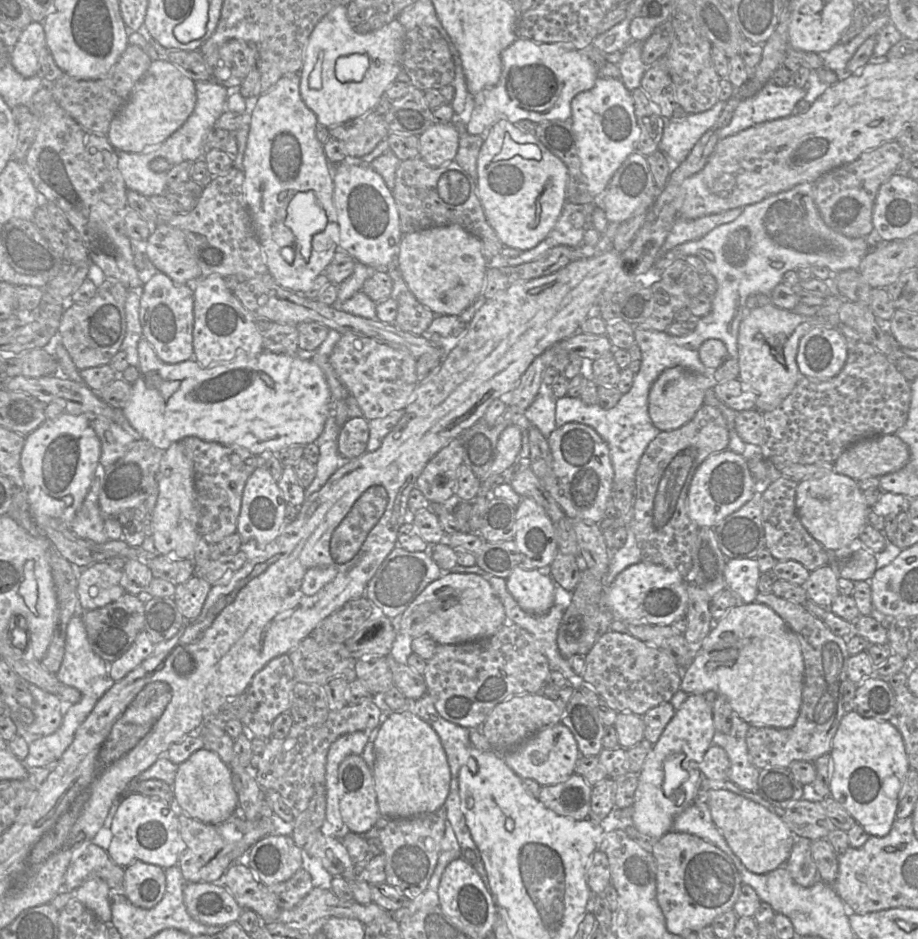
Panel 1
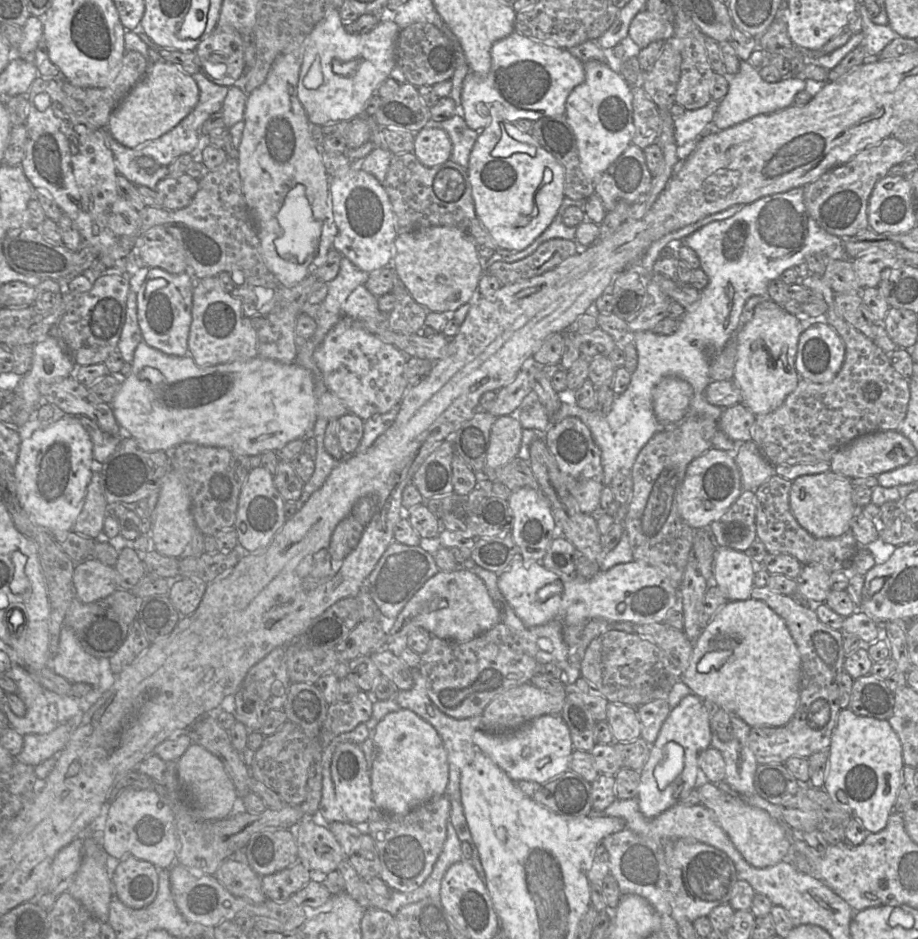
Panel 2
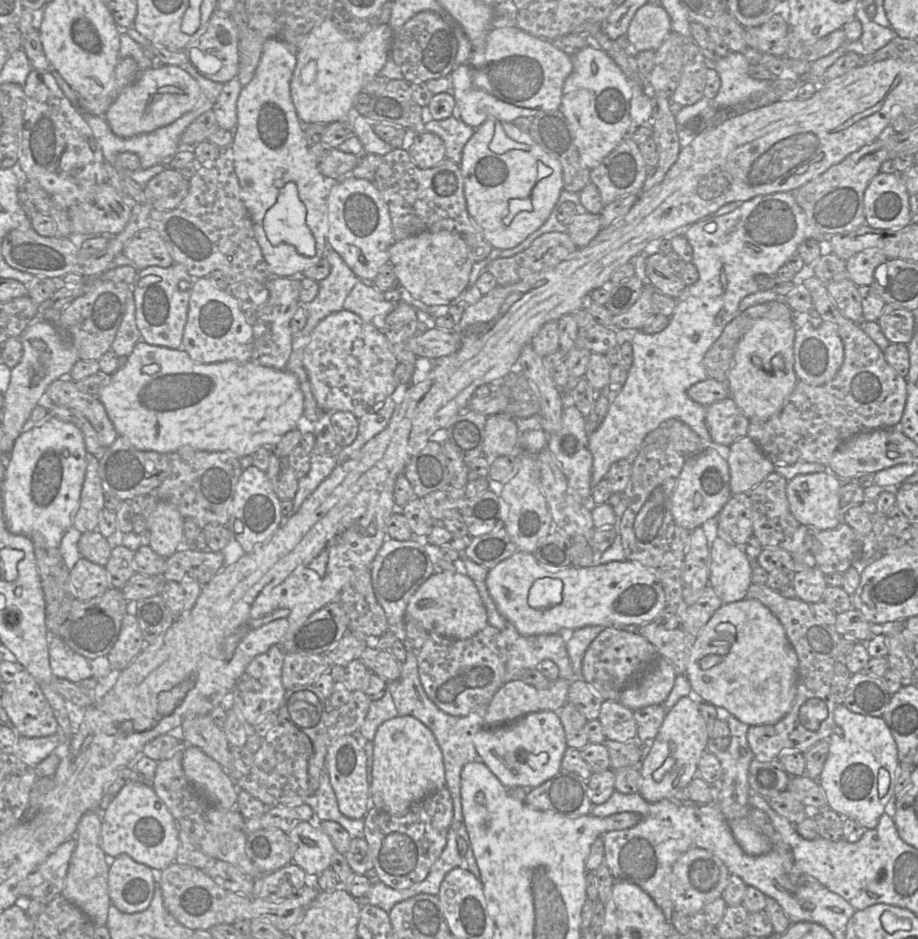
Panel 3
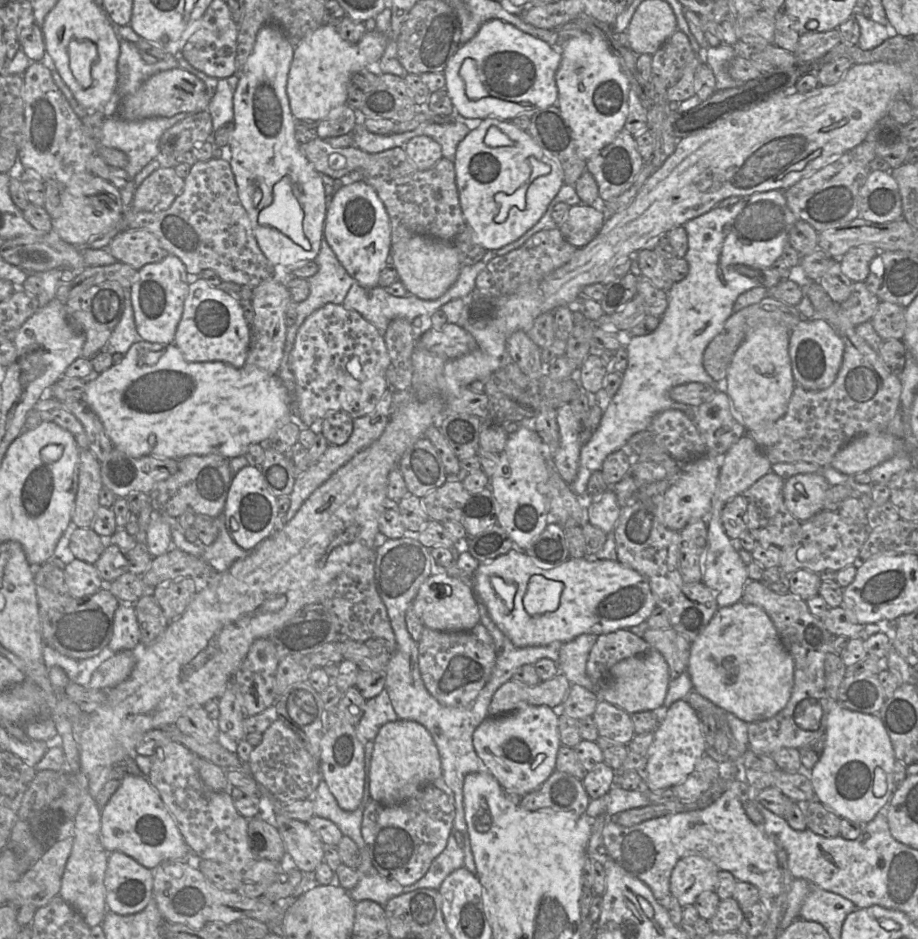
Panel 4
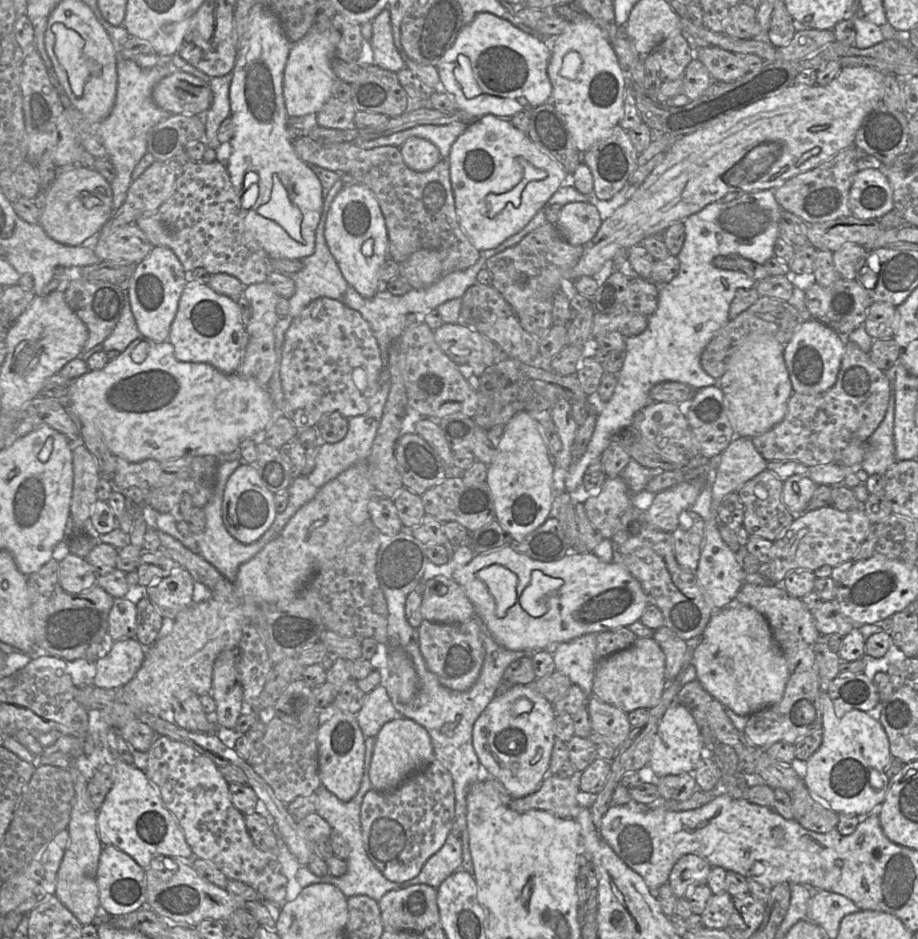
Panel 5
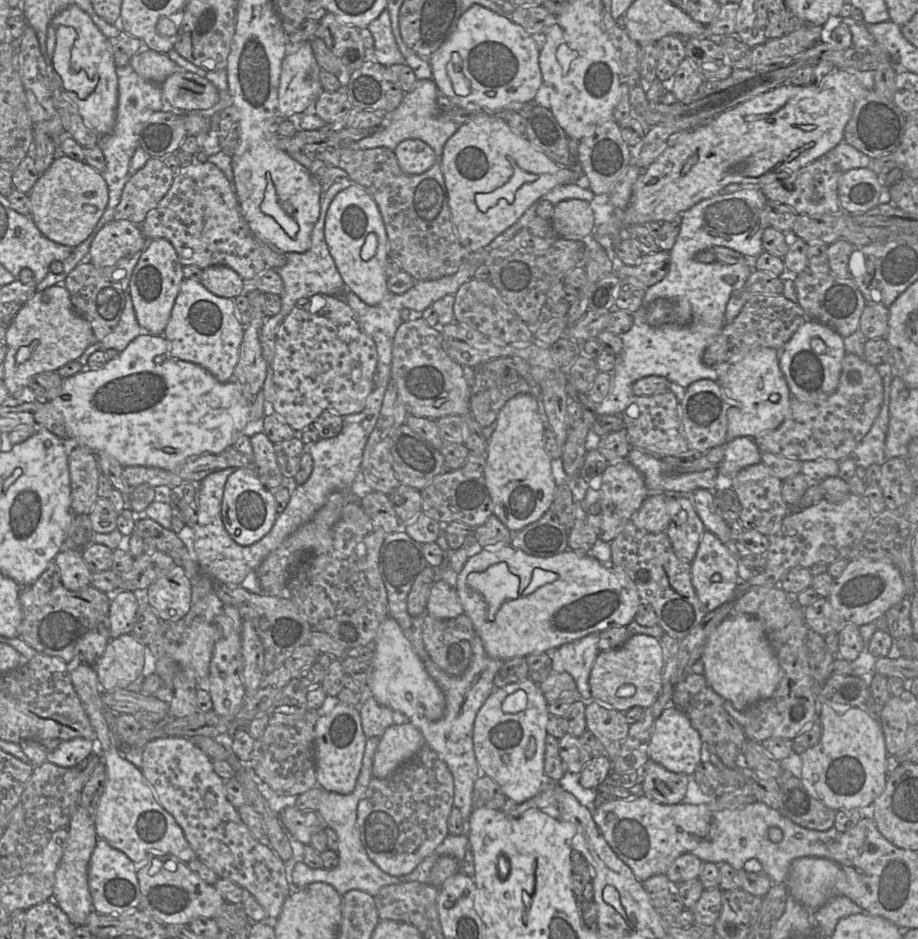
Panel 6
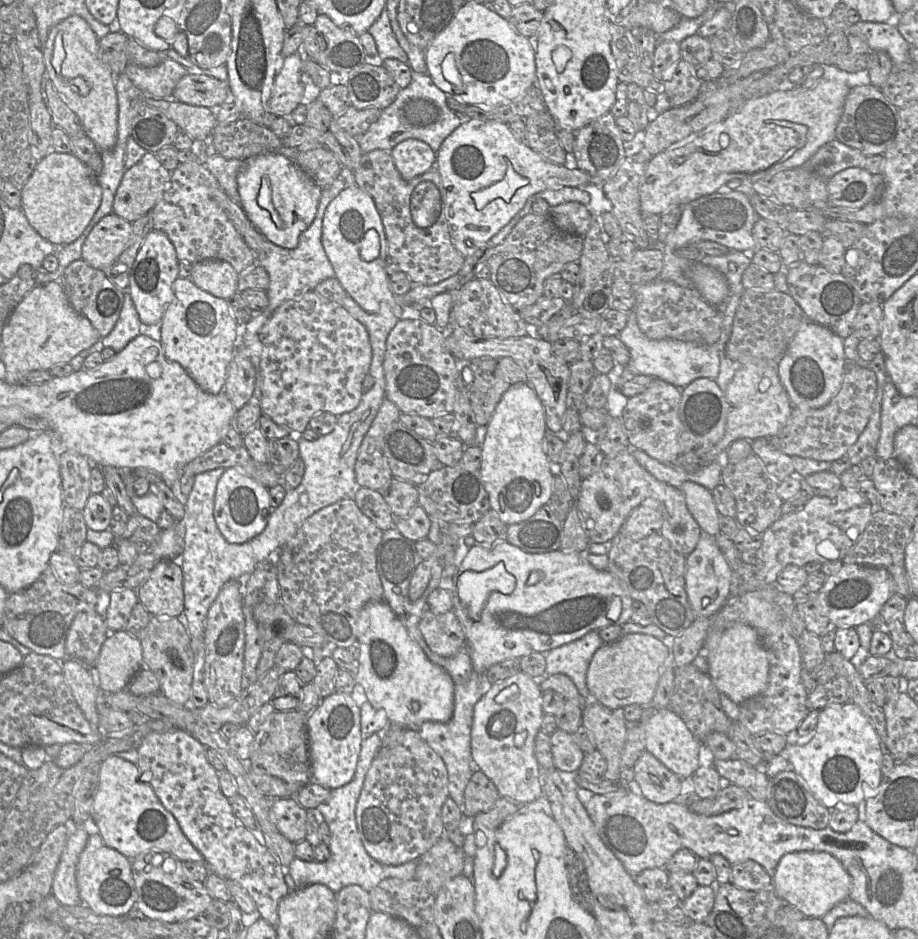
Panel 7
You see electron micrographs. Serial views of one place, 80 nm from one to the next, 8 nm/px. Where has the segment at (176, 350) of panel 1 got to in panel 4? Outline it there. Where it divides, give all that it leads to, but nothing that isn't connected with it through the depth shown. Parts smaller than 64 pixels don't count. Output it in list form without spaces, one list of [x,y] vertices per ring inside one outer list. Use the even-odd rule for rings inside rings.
[[[168,254],[161,262],[146,264],[137,271],[130,292],[136,329],[143,340],[161,344],[174,343],[189,285],[184,263],[172,254]]]

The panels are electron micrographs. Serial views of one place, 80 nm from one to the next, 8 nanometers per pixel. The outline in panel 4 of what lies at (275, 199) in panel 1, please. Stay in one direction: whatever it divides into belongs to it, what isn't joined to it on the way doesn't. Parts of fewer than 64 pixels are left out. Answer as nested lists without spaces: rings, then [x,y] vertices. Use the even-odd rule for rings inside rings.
[[[262,26],[257,32],[253,50],[238,74],[233,97],[234,131],[230,141],[230,166],[257,244],[276,272],[288,272],[288,268],[297,262],[315,260],[324,238],[327,213],[327,197],[321,175],[301,151],[295,138],[296,120],[291,113],[286,91],[294,47],[278,26]],[[283,177],[291,179],[293,194],[303,209],[303,231],[311,244],[309,251],[276,228],[262,226],[258,222],[259,213],[273,202],[274,185]],[[256,189],[262,191],[262,199],[254,207],[252,197]]]

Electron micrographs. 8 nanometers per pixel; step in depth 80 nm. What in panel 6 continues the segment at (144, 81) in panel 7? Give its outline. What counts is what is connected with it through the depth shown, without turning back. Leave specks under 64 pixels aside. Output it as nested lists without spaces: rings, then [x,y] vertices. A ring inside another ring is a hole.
[[[143,49],[136,54],[129,65],[143,79],[161,85],[170,75],[179,70],[167,54]]]

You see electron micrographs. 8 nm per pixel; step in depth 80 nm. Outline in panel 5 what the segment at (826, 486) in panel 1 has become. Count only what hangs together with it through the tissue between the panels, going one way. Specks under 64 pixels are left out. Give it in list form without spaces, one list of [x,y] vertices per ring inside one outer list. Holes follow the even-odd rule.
[[[805,474],[793,475],[783,482],[782,500],[789,511],[799,517],[806,511],[817,486],[821,485],[823,484],[816,484]]]

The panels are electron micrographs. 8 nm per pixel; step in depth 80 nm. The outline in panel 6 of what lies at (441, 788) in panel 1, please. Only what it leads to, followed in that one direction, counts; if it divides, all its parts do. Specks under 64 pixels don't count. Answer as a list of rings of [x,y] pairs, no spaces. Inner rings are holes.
[[[411,722],[389,726],[380,737],[375,751],[372,776],[388,778],[425,744],[423,734]]]

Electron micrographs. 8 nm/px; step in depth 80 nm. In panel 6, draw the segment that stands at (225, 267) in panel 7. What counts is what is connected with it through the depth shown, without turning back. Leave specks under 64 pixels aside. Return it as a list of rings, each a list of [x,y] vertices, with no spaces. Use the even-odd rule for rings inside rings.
[[[212,265],[203,269],[199,281],[219,297],[234,299],[244,293],[244,280],[235,270],[225,265]]]

